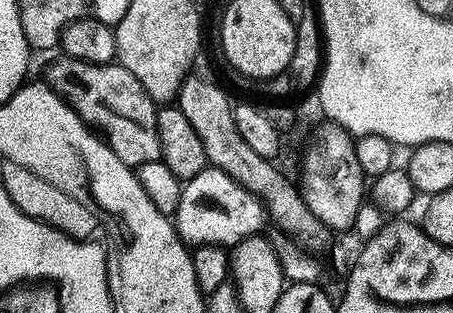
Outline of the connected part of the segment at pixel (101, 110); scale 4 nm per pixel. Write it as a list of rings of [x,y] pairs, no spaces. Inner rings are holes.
[[[61,59],[50,68],[50,87],[82,121],[101,133],[116,158],[135,170],[144,162],[159,159],[162,143],[156,130],[158,108],[134,75],[117,62],[89,64],[83,60]]]

